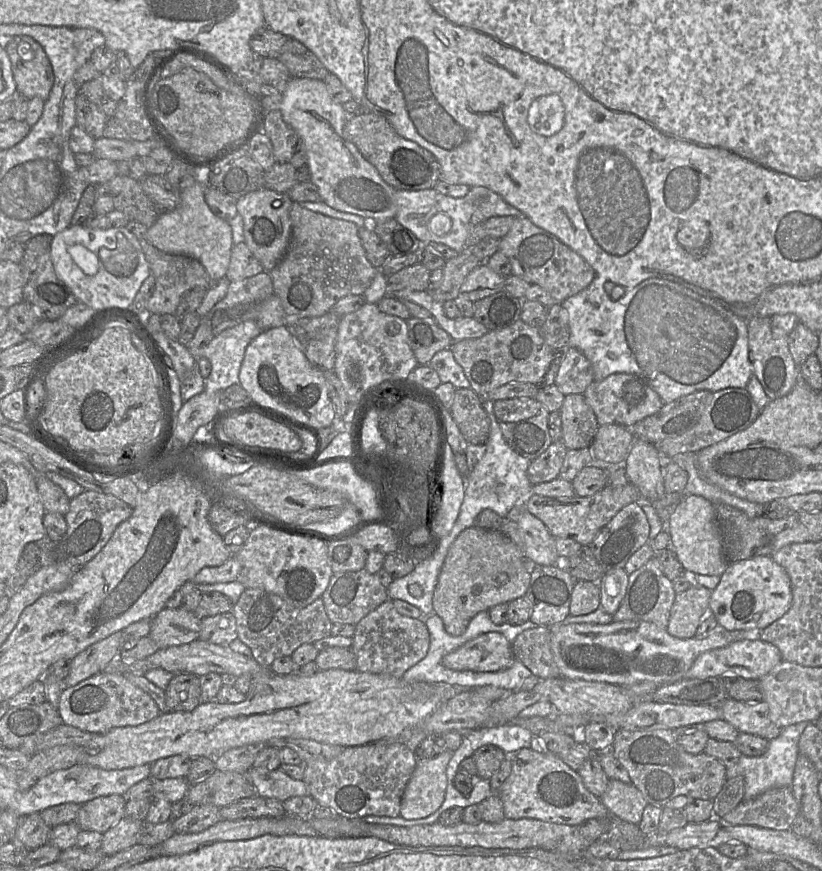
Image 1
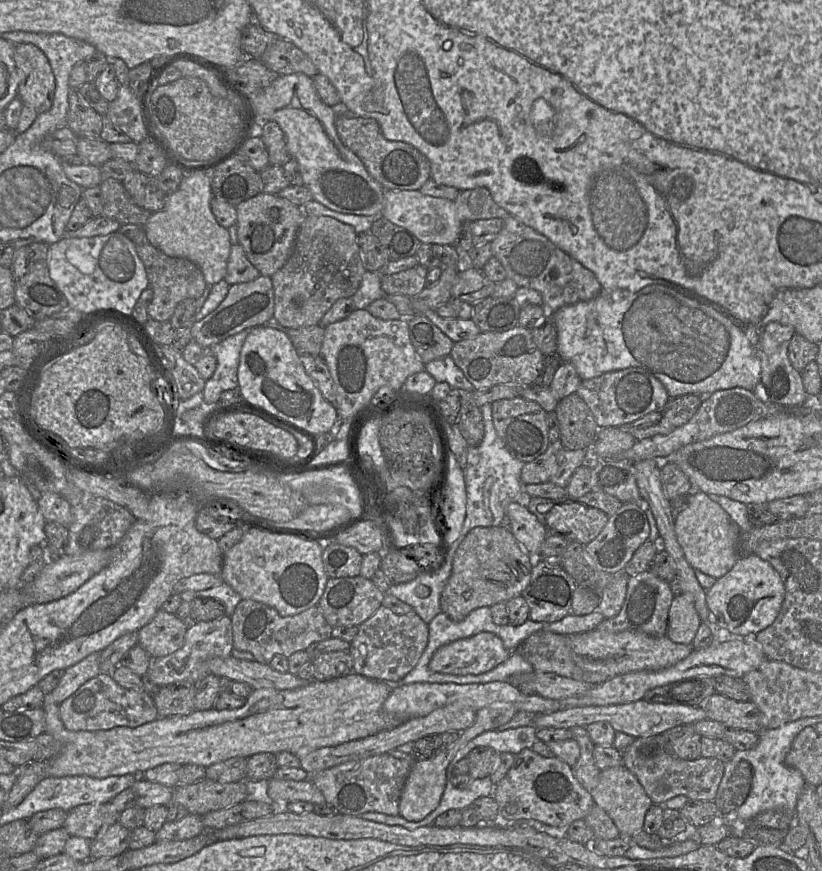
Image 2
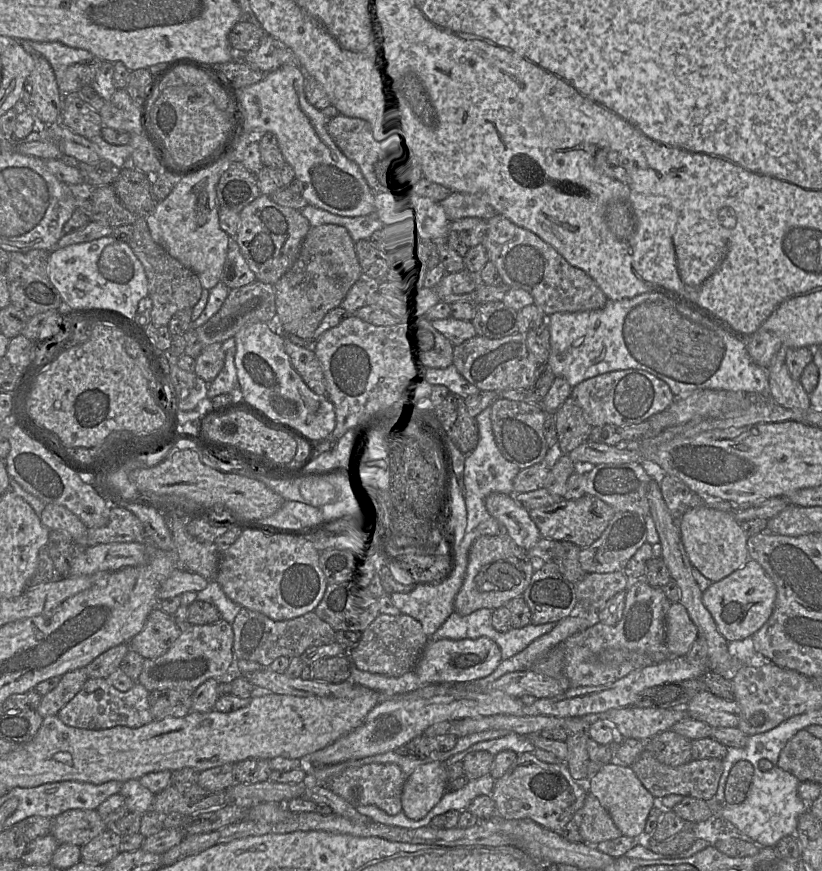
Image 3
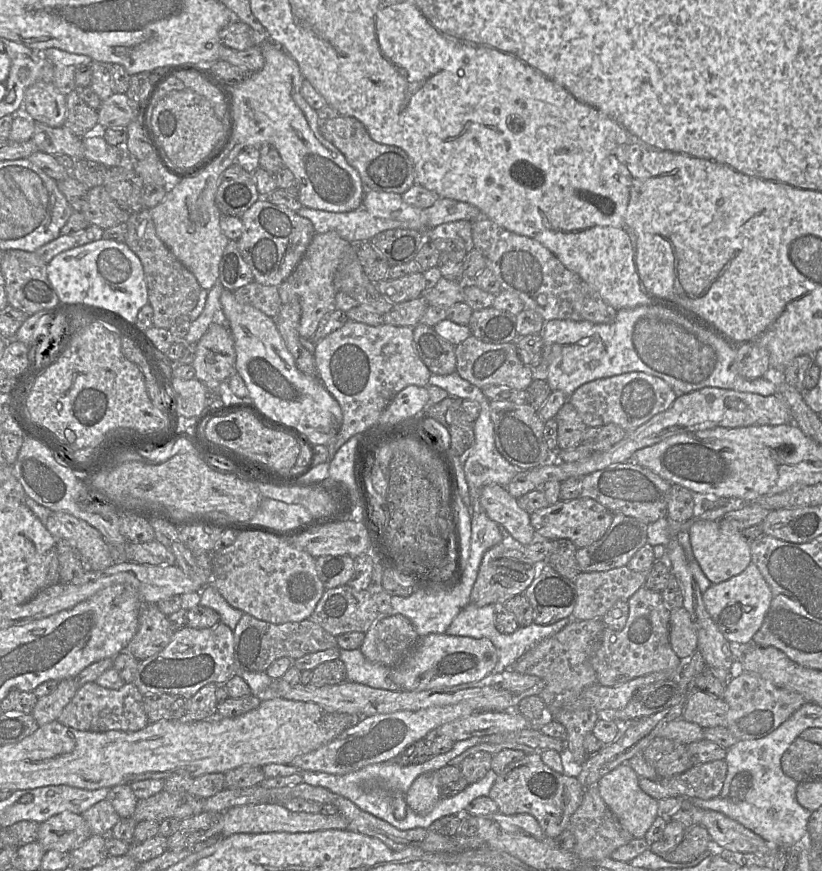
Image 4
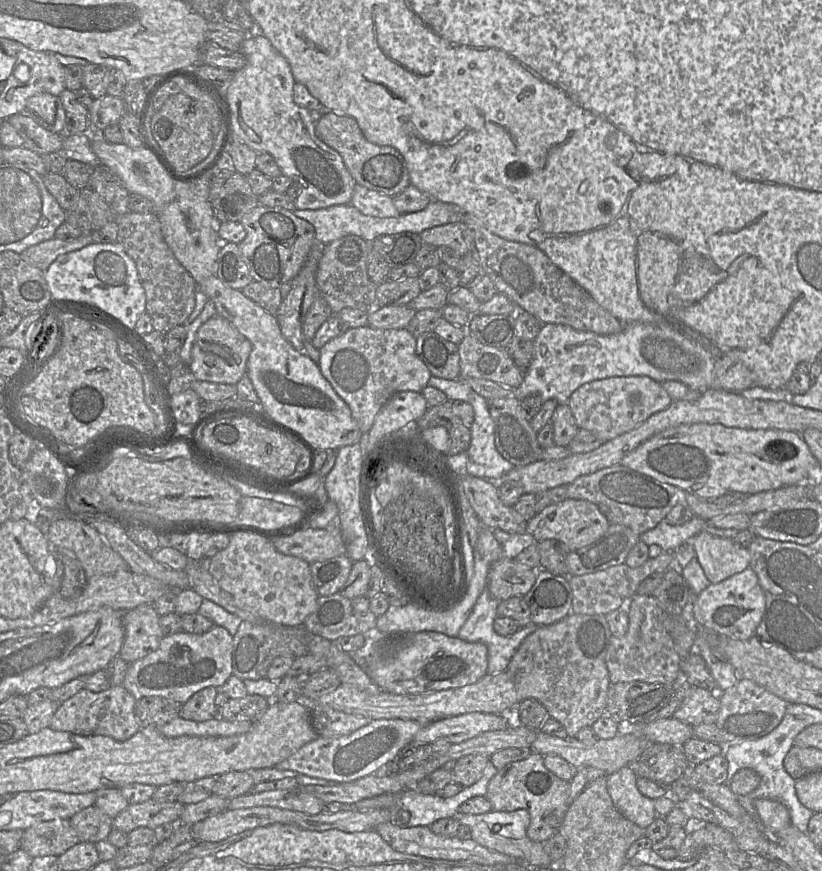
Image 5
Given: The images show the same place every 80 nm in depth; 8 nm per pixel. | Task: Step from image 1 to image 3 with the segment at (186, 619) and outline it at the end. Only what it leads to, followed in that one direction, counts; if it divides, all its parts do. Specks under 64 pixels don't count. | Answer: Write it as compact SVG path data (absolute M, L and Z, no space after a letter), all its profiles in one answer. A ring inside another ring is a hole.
M157 606L149 613L144 628L129 641L129 647L144 659L155 659L173 645L181 632L172 615Z

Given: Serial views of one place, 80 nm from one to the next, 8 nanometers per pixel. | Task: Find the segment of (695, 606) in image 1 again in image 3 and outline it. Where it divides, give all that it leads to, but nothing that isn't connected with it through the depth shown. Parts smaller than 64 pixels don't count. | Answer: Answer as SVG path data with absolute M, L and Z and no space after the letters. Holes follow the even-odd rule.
M681 602L672 603L666 616L666 645L673 657L686 656L698 629Z

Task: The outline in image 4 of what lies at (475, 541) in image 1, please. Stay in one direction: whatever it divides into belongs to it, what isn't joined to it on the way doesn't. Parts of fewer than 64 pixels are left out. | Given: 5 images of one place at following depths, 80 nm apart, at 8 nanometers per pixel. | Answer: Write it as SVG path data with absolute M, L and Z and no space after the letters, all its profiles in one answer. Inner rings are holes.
M501 542L489 548L483 555L476 581L470 594L470 602L481 607L501 605L509 598L524 594L538 573L539 565L523 557L521 550L509 549Z

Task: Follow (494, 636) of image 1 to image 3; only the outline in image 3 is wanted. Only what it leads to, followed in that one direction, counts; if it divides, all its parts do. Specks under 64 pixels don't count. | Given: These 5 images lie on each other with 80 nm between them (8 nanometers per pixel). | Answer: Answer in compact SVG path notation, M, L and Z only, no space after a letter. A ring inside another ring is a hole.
M486 636L475 639L445 638L437 641L428 641L413 670L423 685L460 683L488 676L501 661L499 646Z

